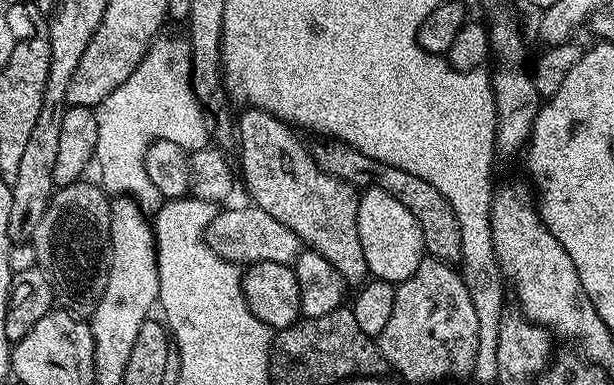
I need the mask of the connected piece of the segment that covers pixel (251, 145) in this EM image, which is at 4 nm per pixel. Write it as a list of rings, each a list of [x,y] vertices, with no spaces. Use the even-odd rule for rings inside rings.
[[[248,107],[243,110],[245,113],[238,117],[238,145],[240,141],[240,165],[238,161],[238,169],[242,174],[242,185],[248,188],[248,193],[251,200],[262,211],[266,211],[270,215],[274,215],[274,219],[278,219],[278,223],[286,223],[286,227],[290,227],[290,231],[294,231],[294,235],[300,237],[301,242],[305,246],[311,247],[316,252],[321,253],[326,260],[336,268],[336,270],[344,277],[345,282],[349,286],[356,287],[361,284],[369,276],[368,268],[366,267],[366,254],[362,251],[362,239],[358,239],[358,203],[360,198],[357,190],[348,182],[338,179],[334,175],[330,175],[326,171],[322,171],[316,166],[316,161],[312,157],[311,148],[306,144],[303,145],[294,134],[291,133],[289,122],[276,117],[272,113],[267,113],[265,109],[258,109],[255,107]]]

